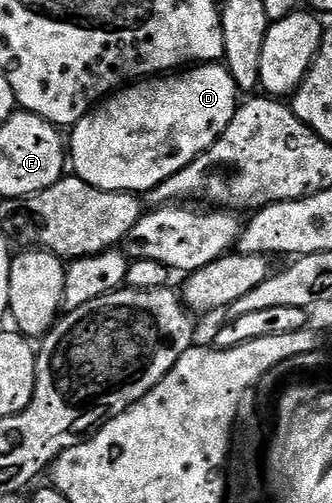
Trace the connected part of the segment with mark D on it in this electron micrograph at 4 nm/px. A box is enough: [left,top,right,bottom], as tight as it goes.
[69,64,241,205]

